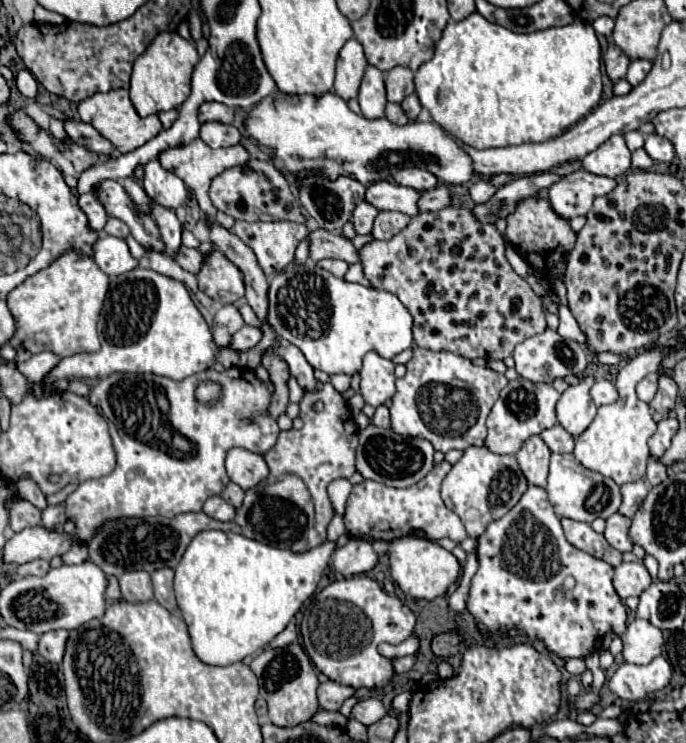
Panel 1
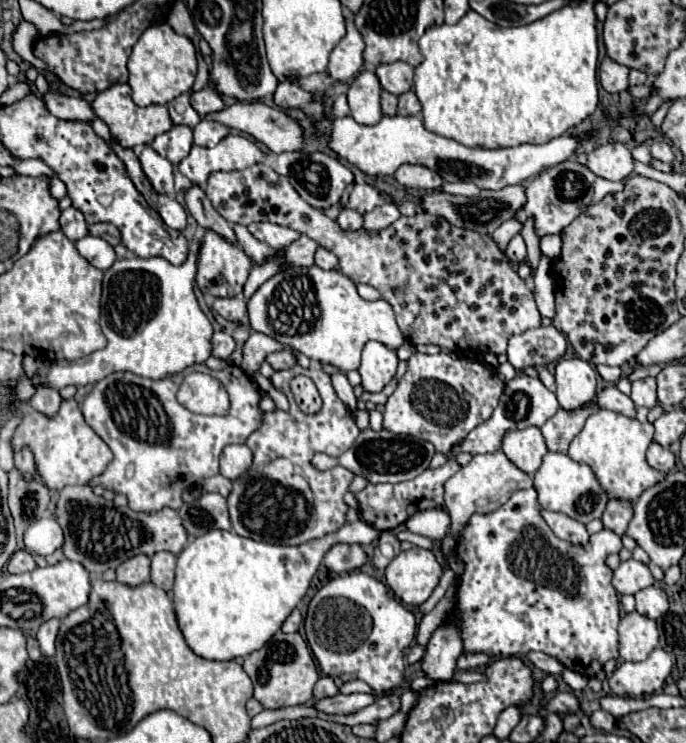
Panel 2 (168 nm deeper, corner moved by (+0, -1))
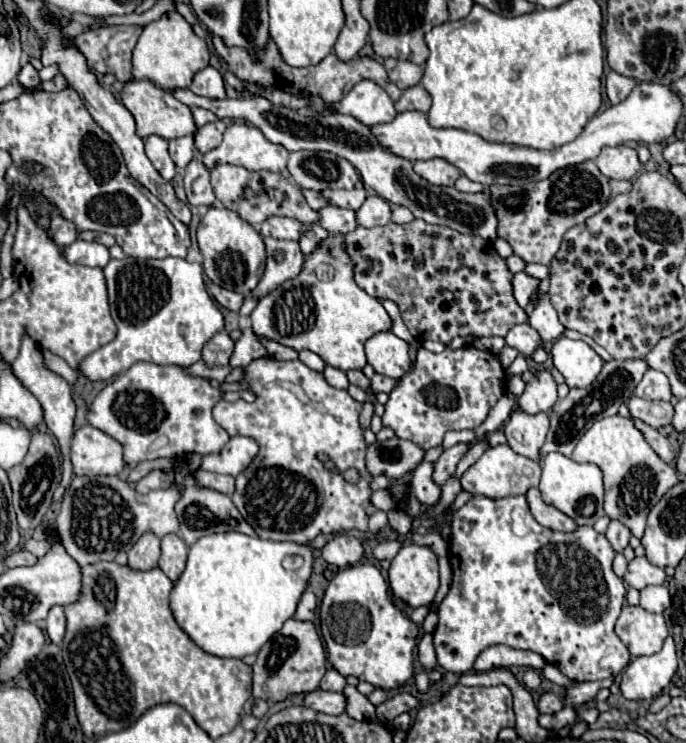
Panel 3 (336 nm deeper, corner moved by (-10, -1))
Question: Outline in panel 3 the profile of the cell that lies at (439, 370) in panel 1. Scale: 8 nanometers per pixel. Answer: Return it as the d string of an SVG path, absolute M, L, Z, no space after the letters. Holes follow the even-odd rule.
M472 346L460 350L446 348L440 354L420 348L414 370L404 374L390 392L382 424L392 428L398 438L412 440L424 450L436 448L442 444L448 430L470 430L480 426L504 392L506 372L496 354L486 354Z

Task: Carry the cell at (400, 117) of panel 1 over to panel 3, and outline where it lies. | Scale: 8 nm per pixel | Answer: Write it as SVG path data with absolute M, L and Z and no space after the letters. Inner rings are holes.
M214 36L214 48L218 52L218 56L222 58L222 68L234 72L240 80L246 80L246 82L258 82L262 86L270 86L270 88L280 88L284 92L290 92L290 94L296 94L296 96L310 96L310 94L318 94L322 96L328 104L332 102L340 102L350 90L354 84L358 84L362 78L368 78L368 80L374 80L378 86L382 86L390 98L396 102L400 100L402 96L402 90L396 88L396 84L392 84L388 80L388 74L384 70L382 64L378 64L376 60L372 58L356 58L352 62L340 62L334 54L326 56L318 66L310 66L310 68L292 68L288 64L284 64L284 60L280 58L280 52L276 48L276 44L270 40L266 50L260 54L260 62L254 64L252 62L252 56L244 50L244 48L228 48L224 46L224 42L220 38Z

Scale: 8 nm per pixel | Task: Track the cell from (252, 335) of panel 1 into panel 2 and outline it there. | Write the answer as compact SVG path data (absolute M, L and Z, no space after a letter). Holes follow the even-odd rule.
M214 332L212 336L212 356L226 360L234 352L234 340L228 332Z

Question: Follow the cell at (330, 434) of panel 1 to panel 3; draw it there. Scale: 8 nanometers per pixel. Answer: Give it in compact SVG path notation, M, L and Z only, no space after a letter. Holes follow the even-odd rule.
M258 358L246 368L246 382L250 382L252 392L256 392L256 400L252 404L244 402L242 398L236 402L220 400L212 414L214 420L228 432L228 434L242 434L250 436L258 442L260 452L252 460L252 464L240 472L236 478L236 490L232 494L232 502L244 516L244 520L254 528L254 532L264 540L290 540L298 544L306 544L320 534L330 534L336 530L368 530L368 516L366 506L370 504L370 480L364 466L364 430L360 428L358 416L362 404L356 402L348 390L338 390L326 382L320 372L310 370L300 360L282 362L274 358ZM320 452L328 454L340 470L356 468L360 474L358 484L350 484L344 480L342 474L326 472L322 462L316 458Z

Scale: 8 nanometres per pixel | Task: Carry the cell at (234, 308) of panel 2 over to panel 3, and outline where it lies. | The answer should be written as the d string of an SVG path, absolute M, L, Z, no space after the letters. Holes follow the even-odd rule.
M210 284L210 294L214 296L214 300L222 306L222 308L228 308L228 310L232 310L232 312L238 312L240 308L242 308L242 302L244 302L244 298L238 294L238 292L230 292L230 290L226 290L226 288L222 288L222 286L216 286L216 284Z

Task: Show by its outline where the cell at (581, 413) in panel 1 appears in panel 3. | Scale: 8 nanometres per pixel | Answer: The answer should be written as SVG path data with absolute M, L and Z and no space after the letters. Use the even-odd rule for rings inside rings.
M566 336L558 338L550 356L570 388L588 388L604 366L604 360L588 344Z

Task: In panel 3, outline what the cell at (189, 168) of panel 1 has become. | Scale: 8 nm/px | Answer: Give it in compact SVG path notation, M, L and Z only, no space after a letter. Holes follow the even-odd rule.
M230 124L224 132L224 140L218 148L206 152L200 156L202 164L212 170L216 164L234 164L234 166L242 166L246 170L272 170L272 172L282 172L286 168L286 162L288 162L288 150L278 146L278 144L272 144L264 138L264 134L250 126L250 124Z

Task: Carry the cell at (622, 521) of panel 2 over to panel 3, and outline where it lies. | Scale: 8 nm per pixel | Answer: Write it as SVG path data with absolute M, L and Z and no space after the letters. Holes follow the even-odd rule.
M610 520L606 538L610 540L610 544L616 552L622 552L628 546L630 536L632 536L632 532L628 532L628 528L624 528L624 524L620 524L620 520Z

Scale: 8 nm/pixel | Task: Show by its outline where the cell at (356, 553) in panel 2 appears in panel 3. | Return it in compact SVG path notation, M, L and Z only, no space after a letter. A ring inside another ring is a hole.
M336 536L322 548L322 558L338 568L348 568L358 564L364 556L364 546L360 540L350 536Z

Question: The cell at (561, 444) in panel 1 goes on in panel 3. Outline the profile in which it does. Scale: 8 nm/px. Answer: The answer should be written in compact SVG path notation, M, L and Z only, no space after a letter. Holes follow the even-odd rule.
M608 360L590 388L584 388L584 390L572 388L570 394L548 412L550 432L548 432L546 444L542 446L542 456L546 456L548 452L560 452L564 456L572 456L572 450L578 444L584 430L588 428L588 424L606 408L608 408L608 416L614 416L618 412L618 406L638 386L646 370L648 370L646 360Z

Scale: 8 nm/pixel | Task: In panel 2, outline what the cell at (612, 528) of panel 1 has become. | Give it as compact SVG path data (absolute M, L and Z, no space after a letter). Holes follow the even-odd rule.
M534 488L518 490L498 510L488 514L476 512L464 524L460 540L456 542L456 556L464 564L464 572L456 588L456 606L448 614L446 624L452 624L460 630L464 652L484 652L494 658L508 658L508 656L524 656L530 650L538 650L556 658L566 668L592 678L598 672L602 672L604 664L610 658L618 658L620 602L612 584L586 584L586 580L592 582L612 580L612 570L604 564L604 560L608 554L620 552L622 540L614 536L614 532L602 530L598 534L592 534L586 546L570 544L566 540L556 538L550 532L538 508L540 506ZM564 586L572 586L576 594L570 594L570 590L566 590Z

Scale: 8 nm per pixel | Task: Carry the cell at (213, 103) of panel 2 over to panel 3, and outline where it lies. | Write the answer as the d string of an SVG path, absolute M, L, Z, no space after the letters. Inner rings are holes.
M208 66L204 70L200 70L192 84L190 84L190 90L196 94L196 96L204 96L204 98L212 98L212 100L222 100L226 98L226 88L224 88L224 78L222 74Z

